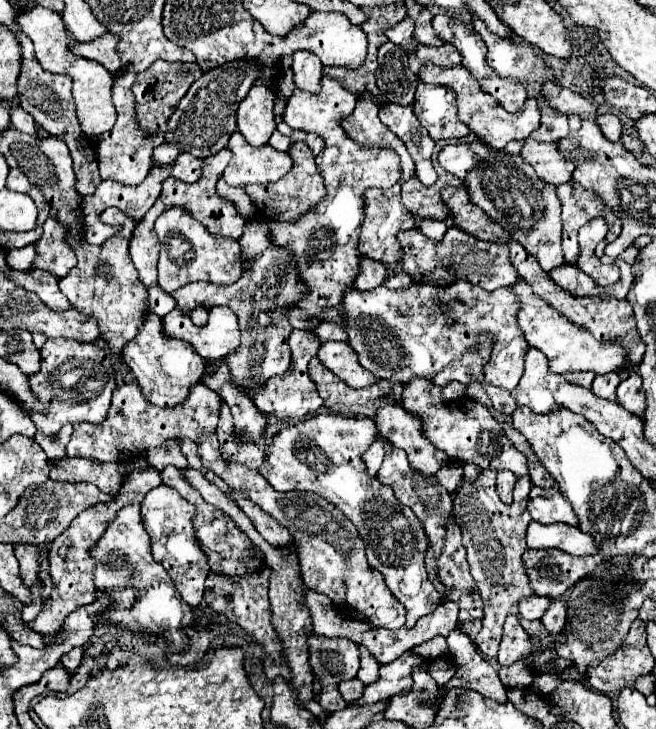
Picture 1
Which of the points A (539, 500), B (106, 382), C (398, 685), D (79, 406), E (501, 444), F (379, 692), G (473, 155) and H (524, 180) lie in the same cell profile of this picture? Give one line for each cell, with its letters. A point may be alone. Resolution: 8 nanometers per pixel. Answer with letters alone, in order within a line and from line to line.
A
B D
C F
E
G H

